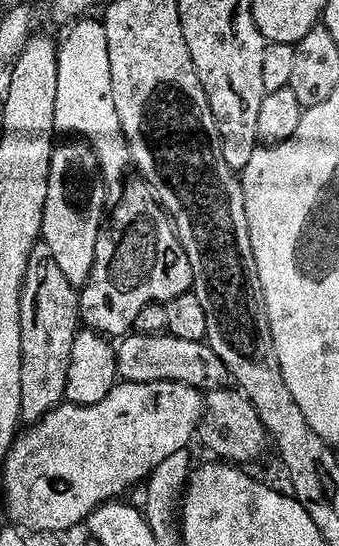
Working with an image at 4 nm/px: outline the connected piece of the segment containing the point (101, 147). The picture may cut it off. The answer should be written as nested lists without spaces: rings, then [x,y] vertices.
[[[92,17],[81,18],[72,29],[58,47],[58,101],[54,109],[56,129],[64,137],[75,136],[72,134],[77,131],[80,134],[77,136],[90,144],[100,158],[100,173],[108,189],[108,198],[115,201],[124,192],[124,174],[128,167],[130,171],[132,155],[122,133],[122,121],[118,121],[118,109],[114,107],[114,81],[110,75],[106,29],[103,22],[96,20],[95,23]]]

